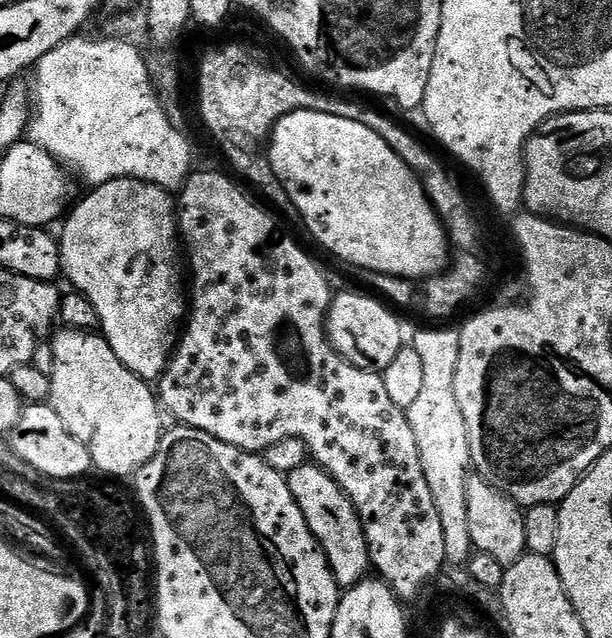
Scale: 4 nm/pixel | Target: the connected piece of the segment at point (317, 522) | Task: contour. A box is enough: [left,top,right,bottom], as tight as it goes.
[286,462,370,589]

